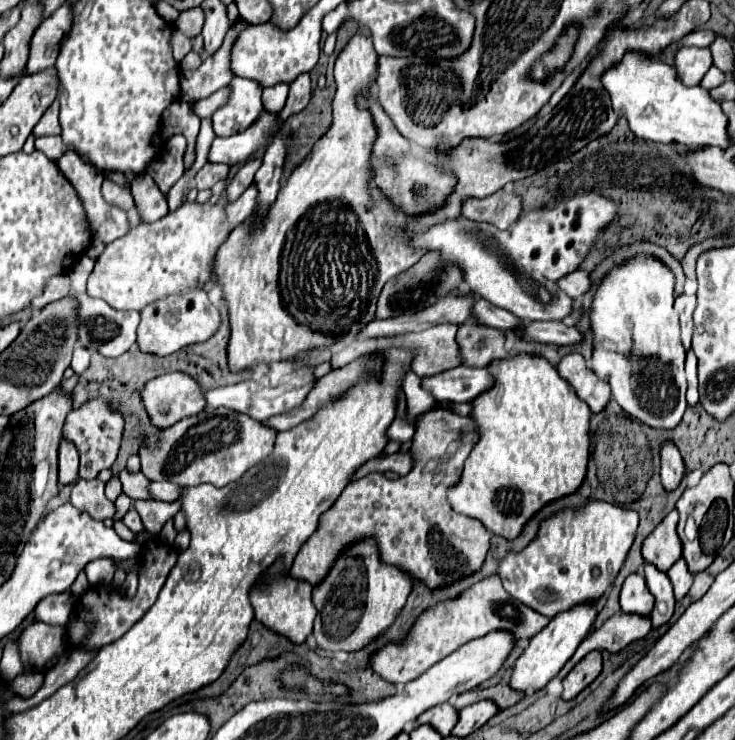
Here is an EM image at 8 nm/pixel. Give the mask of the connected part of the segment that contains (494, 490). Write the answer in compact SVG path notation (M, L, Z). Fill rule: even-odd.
M507 357L493 361L487 369L495 377L495 387L473 401L471 415L479 425L481 437L465 461L461 481L449 489L449 503L457 513L479 519L491 533L517 539L537 511L551 501L575 493L583 485L591 453L591 411L543 357Z

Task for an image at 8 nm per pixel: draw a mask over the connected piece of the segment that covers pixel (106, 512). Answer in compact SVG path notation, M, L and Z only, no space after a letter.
M79 479L71 491L71 505L87 511L97 521L112 519L115 515L115 503L105 497L105 483L101 479Z

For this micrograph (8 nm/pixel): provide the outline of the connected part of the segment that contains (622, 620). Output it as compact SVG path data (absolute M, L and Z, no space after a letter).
M613 615L611 619L605 621L605 625L593 633L587 635L587 639L577 647L575 655L567 661L567 665L561 669L555 679L549 682L549 695L556 699L561 698L563 691L562 680L567 677L567 673L591 651L611 651L619 653L625 649L629 643L643 639L651 631L651 621L649 617L637 617L637 615Z

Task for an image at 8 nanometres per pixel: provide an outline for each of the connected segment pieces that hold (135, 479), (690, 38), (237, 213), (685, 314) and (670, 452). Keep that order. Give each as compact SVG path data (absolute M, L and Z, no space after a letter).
M127 467L119 473L119 479L123 483L123 493L127 493L127 497L131 499L151 499L149 495L149 489L147 489L147 477L137 471L137 473L131 473Z
M695 31L695 33L689 33L689 35L685 35L683 39L681 39L681 43L685 45L685 47L709 47L711 45L711 41L715 41L715 37L717 37L717 33L715 31Z
M251 185L235 203L227 203L223 207L223 209L227 209L227 223L231 225L231 231L251 215L253 205L255 205L255 195L257 195L257 189L255 189L255 185Z
M681 295L675 299L675 307L679 313L679 323L681 323L681 341L685 351L691 349L691 339L693 339L693 311L695 311L695 297Z
M667 441L661 449L661 481L665 491L675 491L681 485L683 475L685 475L685 463L675 445Z

